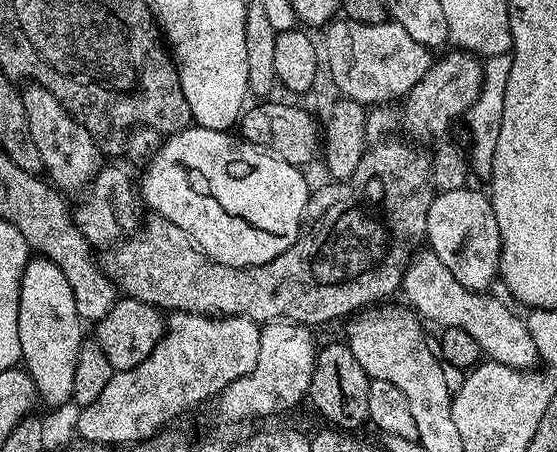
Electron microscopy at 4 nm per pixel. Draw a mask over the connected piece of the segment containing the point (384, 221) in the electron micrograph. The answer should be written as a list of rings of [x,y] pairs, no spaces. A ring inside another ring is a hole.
[[[374,106],[369,109],[366,113],[366,129],[364,130],[364,155],[360,158],[360,166],[356,166],[356,170],[352,175],[349,176],[346,180],[339,180],[337,182],[326,182],[326,185],[323,188],[315,187],[310,194],[310,201],[306,204],[306,209],[302,215],[302,230],[299,232],[296,242],[292,242],[292,246],[288,246],[288,250],[284,250],[284,254],[280,254],[276,258],[272,258],[272,262],[264,262],[260,266],[252,266],[251,268],[237,268],[236,266],[224,266],[220,262],[215,260],[209,260],[206,255],[200,251],[198,245],[194,243],[193,238],[188,234],[184,234],[184,230],[180,230],[180,226],[176,226],[172,222],[168,222],[164,217],[157,214],[151,215],[149,218],[139,227],[138,231],[133,233],[129,238],[123,239],[117,244],[111,244],[105,249],[106,252],[103,254],[102,258],[100,257],[100,267],[103,272],[106,273],[106,277],[112,281],[112,283],[117,287],[119,293],[125,294],[129,299],[139,300],[145,304],[153,304],[162,310],[175,310],[181,312],[197,312],[200,316],[243,316],[249,320],[255,322],[269,322],[269,321],[281,321],[285,318],[287,321],[297,322],[300,325],[315,326],[314,324],[326,324],[329,320],[338,320],[341,316],[349,317],[351,314],[361,313],[363,310],[369,309],[371,306],[377,305],[379,302],[385,301],[382,300],[385,296],[390,296],[393,292],[397,293],[402,286],[402,275],[406,273],[406,267],[410,264],[411,256],[415,255],[423,247],[424,241],[426,240],[426,226],[425,223],[428,220],[428,208],[432,205],[433,198],[436,195],[436,189],[432,181],[430,180],[430,156],[427,153],[417,152],[414,148],[415,145],[411,143],[408,139],[400,119],[400,112],[397,107],[394,106]]]

